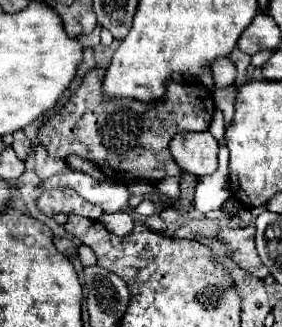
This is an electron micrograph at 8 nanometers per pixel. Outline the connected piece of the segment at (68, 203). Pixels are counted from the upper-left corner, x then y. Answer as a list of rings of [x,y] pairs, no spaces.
[[[58,189],[58,191],[44,191],[38,199],[38,209],[48,217],[66,213],[66,215],[84,215],[90,219],[98,219],[102,209],[98,205],[88,203],[72,189]]]

